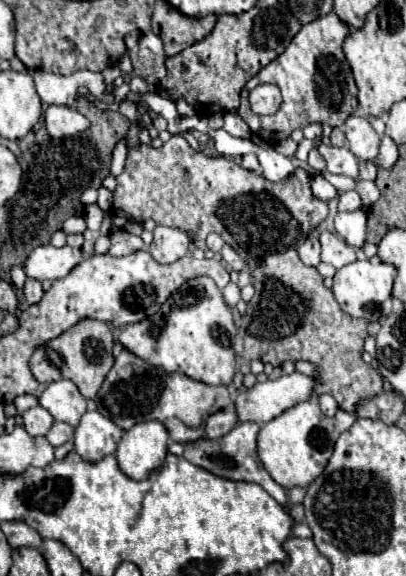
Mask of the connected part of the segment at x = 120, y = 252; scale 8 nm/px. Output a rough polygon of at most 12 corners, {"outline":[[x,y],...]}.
{"outline":[[120,229],[110,233],[114,257],[144,249],[140,237]]}

